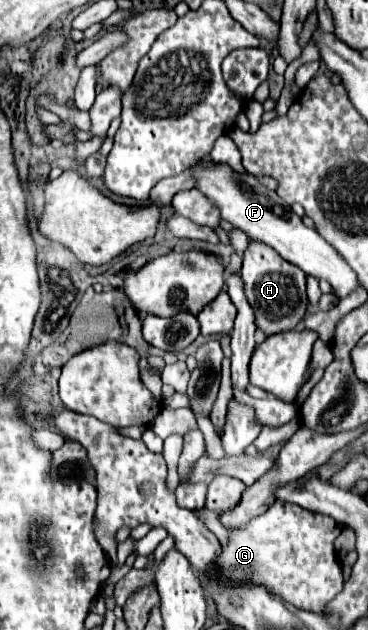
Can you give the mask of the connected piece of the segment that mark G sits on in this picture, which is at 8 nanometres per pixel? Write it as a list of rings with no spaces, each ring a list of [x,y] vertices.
[[[276,500],[264,514],[246,526],[230,530],[228,542],[216,556],[216,572],[204,580],[206,592],[214,594],[226,586],[266,586],[270,594],[306,612],[320,612],[344,586],[340,560],[336,562],[334,540],[342,524],[330,516],[314,514],[290,502]]]

